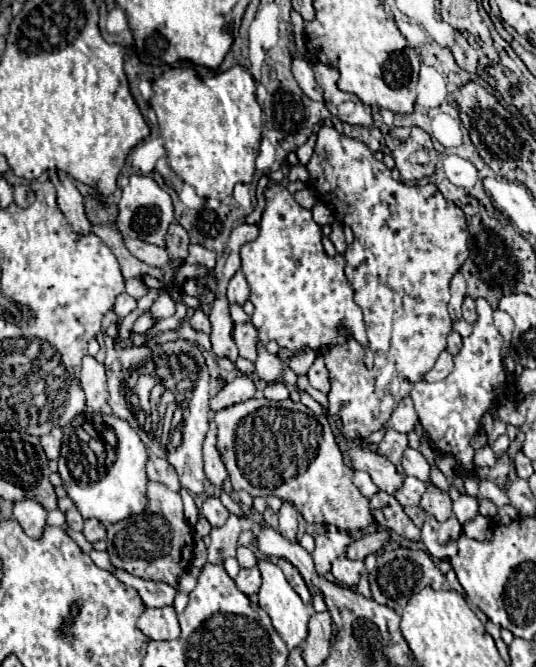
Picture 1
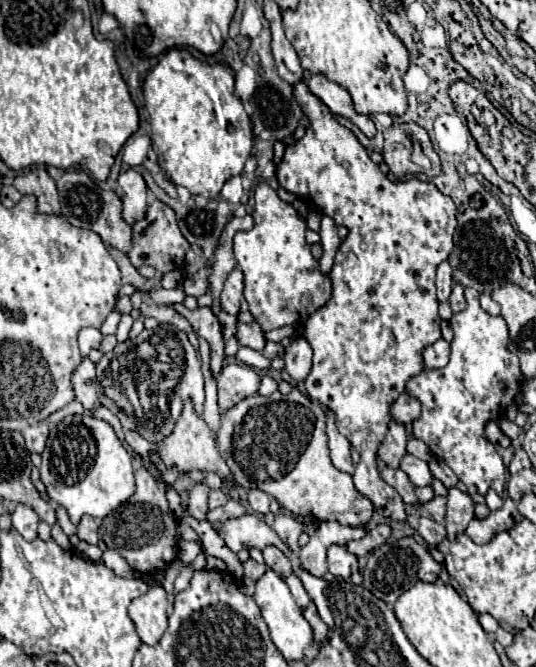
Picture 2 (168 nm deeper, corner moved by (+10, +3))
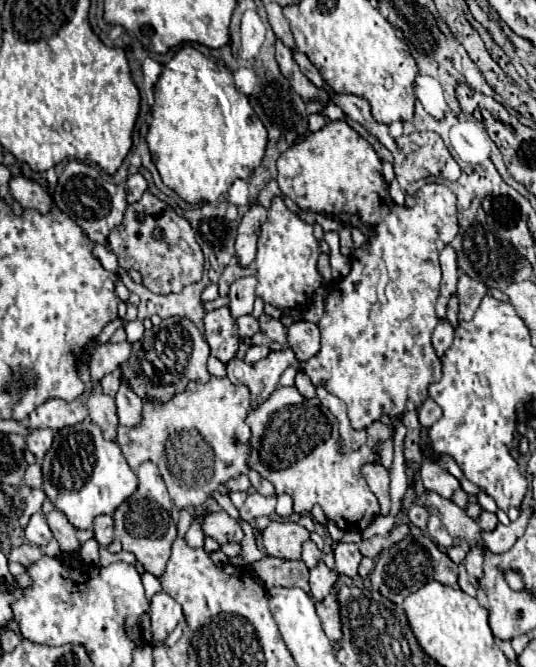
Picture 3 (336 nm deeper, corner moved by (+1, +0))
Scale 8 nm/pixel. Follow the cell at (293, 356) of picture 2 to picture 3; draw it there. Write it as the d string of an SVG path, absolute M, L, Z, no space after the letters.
M295 321L287 327L289 347L295 351L299 361L311 359L319 351L319 327L311 321Z

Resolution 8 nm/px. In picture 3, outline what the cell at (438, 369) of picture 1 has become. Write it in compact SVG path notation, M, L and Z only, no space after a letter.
M441 319L439 325L433 329L431 343L433 343L433 349L439 357L449 349L449 345L453 343L453 325L447 319Z

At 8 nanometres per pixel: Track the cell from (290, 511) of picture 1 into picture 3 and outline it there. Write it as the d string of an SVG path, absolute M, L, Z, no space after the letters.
M307 541L307 543L303 543L303 555L301 555L301 559L305 561L305 565L309 569L313 569L319 561L323 561L323 551L319 551L313 541Z

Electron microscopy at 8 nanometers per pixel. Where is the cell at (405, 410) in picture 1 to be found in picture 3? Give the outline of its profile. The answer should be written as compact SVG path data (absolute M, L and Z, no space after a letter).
M427 399L427 401L421 405L421 409L419 409L419 421L421 421L423 427L431 427L431 425L435 425L435 423L439 421L441 413L443 413L443 411L439 409L439 405L437 405L433 399Z

